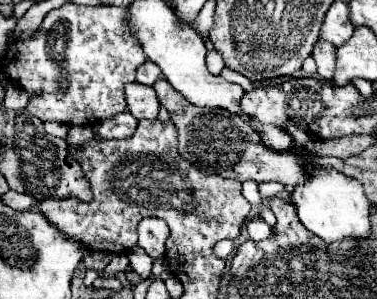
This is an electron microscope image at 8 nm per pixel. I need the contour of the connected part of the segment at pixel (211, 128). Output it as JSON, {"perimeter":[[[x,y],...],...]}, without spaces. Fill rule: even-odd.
{"perimeter":[[[161,77],[153,85],[159,103],[171,113],[171,121],[175,123],[179,135],[179,155],[185,161],[191,161],[201,173],[211,173],[235,181],[277,181],[283,183],[289,191],[295,185],[303,185],[307,181],[307,169],[301,167],[299,157],[295,153],[271,153],[263,141],[259,141],[259,135],[243,121],[243,117],[235,117],[235,113],[223,113],[223,109],[213,109],[211,113],[205,113],[201,107],[191,105],[179,91],[171,87],[171,83]]]}

